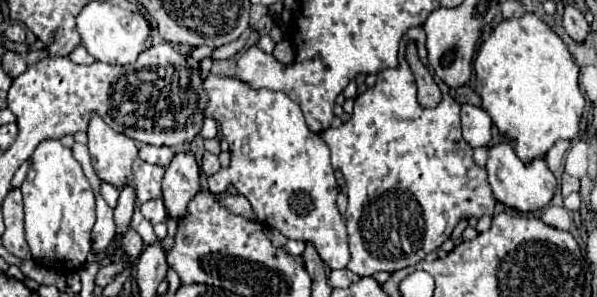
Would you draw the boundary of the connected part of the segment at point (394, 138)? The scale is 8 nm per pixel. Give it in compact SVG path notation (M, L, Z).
M422 26L410 28L398 52L398 68L386 68L378 72L378 80L364 94L356 96L354 112L348 122L340 128L326 128L320 138L328 144L332 152L332 168L340 170L344 176L344 186L340 192L348 198L346 228L350 236L350 262L348 270L358 276L372 276L374 272L386 270L396 272L406 266L414 266L426 258L426 254L440 248L444 240L450 238L454 226L460 218L470 216L492 216L496 200L488 184L488 174L472 162L472 148L464 142L460 132L460 104L450 96L448 86L436 78L442 92L442 102L436 108L422 108L416 100L416 82L406 64L404 48L408 40L416 40L420 62L430 68L426 54L426 34Z

